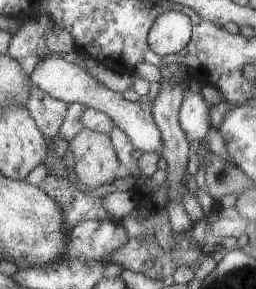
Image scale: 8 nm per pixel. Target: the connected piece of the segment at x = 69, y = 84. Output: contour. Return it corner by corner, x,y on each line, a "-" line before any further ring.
48,47
39,48
39,62
37,68
30,74
31,81
35,86
39,86
43,92
56,99
64,100
67,103
81,102
85,106
96,108
109,114
115,125
117,125
128,136
134,148
143,154
155,153
158,156
163,154
163,136
153,118
153,94
151,102
141,106
136,102
130,102
123,98
122,93
114,92
106,86
101,86
93,76
91,76
80,65
67,61
63,56
51,52

